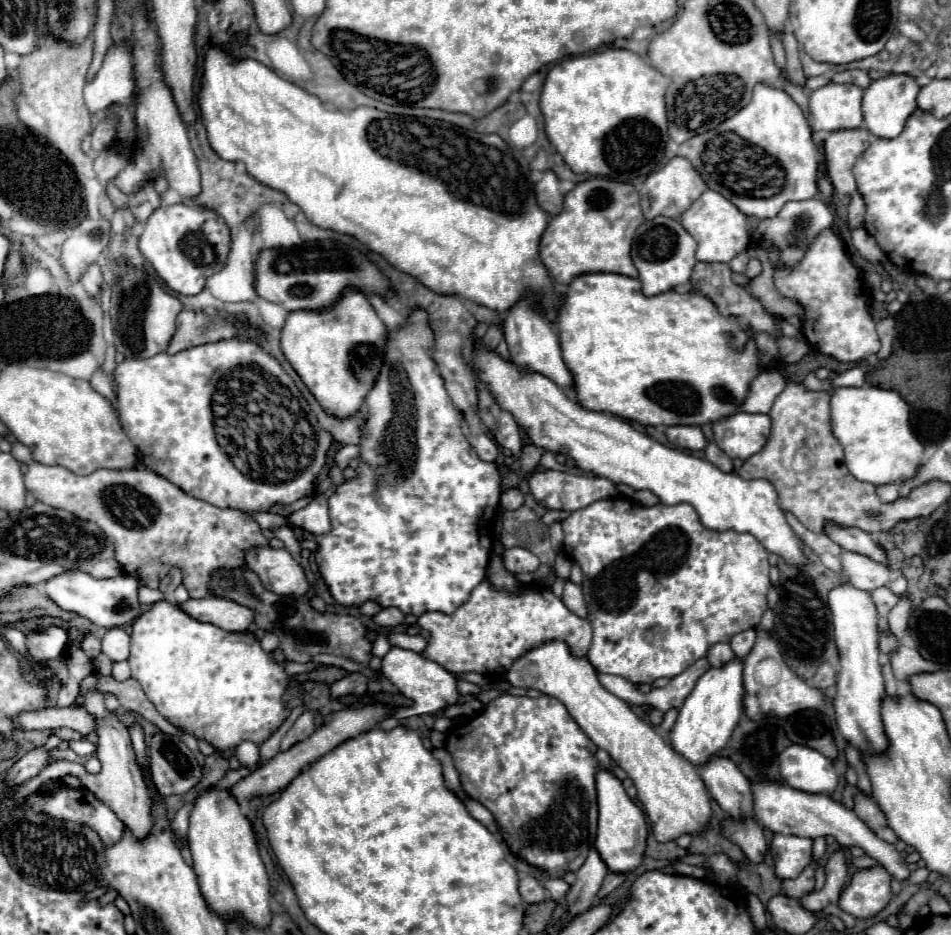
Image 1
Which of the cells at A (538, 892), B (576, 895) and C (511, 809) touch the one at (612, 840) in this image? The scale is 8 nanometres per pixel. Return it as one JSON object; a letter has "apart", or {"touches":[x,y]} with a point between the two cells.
{"A":"apart","B":{"touches":[601,858]},"C":{"touches":[597,807]}}

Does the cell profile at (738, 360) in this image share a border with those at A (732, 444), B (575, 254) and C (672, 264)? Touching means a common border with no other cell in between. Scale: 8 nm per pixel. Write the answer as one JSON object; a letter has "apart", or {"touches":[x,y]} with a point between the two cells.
{"A":{"touches":[726,417]},"B":{"touches":[600,272]},"C":{"touches":[651,296]}}

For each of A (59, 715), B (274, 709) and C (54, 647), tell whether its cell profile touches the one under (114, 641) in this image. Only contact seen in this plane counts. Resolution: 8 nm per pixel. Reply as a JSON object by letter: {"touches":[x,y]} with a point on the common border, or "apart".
{"A":"apart","B":{"touches":[129,647]},"C":"apart"}

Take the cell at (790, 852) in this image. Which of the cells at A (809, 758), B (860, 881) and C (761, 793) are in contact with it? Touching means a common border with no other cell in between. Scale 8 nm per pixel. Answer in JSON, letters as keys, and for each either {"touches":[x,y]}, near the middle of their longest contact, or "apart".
{"A":"apart","B":"apart","C":{"touches":[794,834]}}

